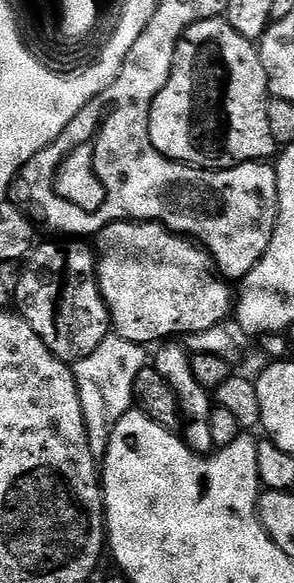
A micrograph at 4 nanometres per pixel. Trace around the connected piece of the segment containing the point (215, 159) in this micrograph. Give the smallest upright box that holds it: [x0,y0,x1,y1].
[149,18,277,170]

